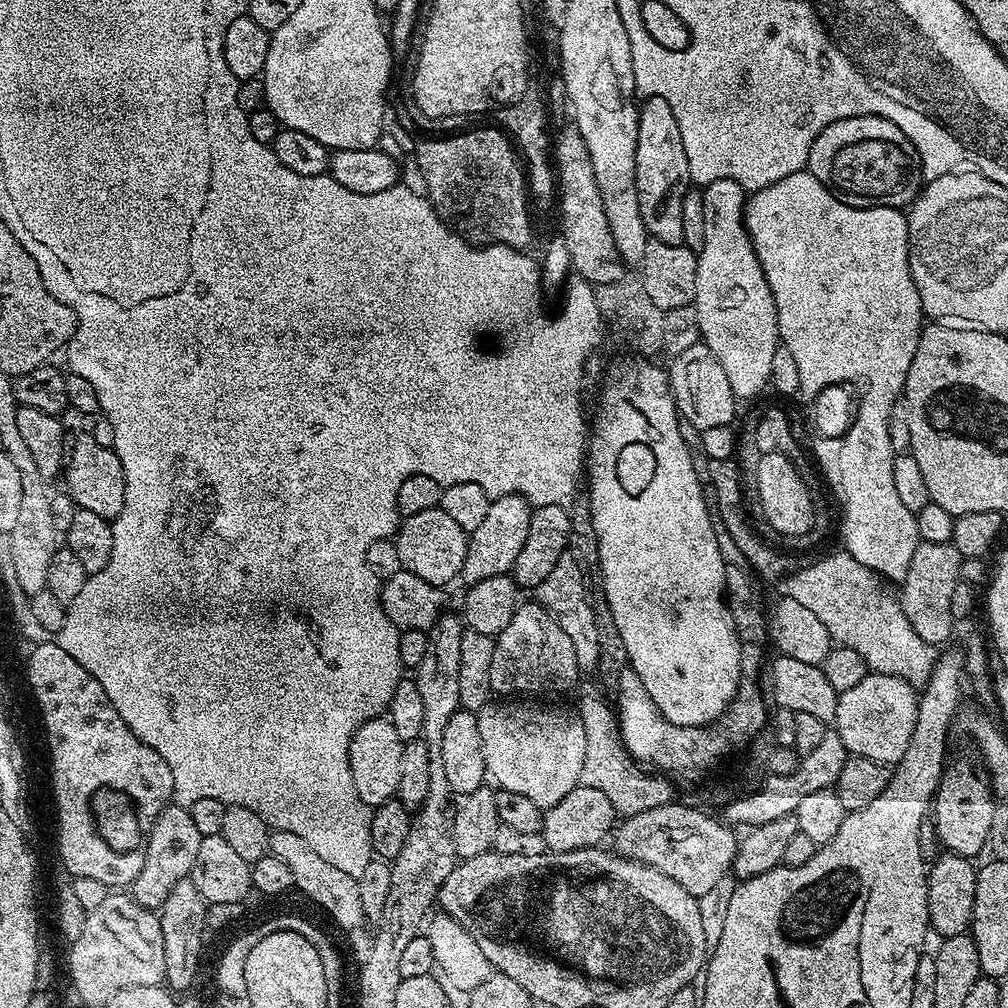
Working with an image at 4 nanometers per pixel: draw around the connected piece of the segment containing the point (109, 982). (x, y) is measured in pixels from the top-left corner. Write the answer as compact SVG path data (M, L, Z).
M113 891L106 898L106 902L100 903L95 910L88 913L82 935L71 941L69 947L72 949L68 952L68 976L84 1004L104 1006L110 997L118 994L118 990L126 990L130 986L154 986L165 983L166 950L159 915L153 909L142 906L132 895L124 893L123 896L120 892L123 891Z

